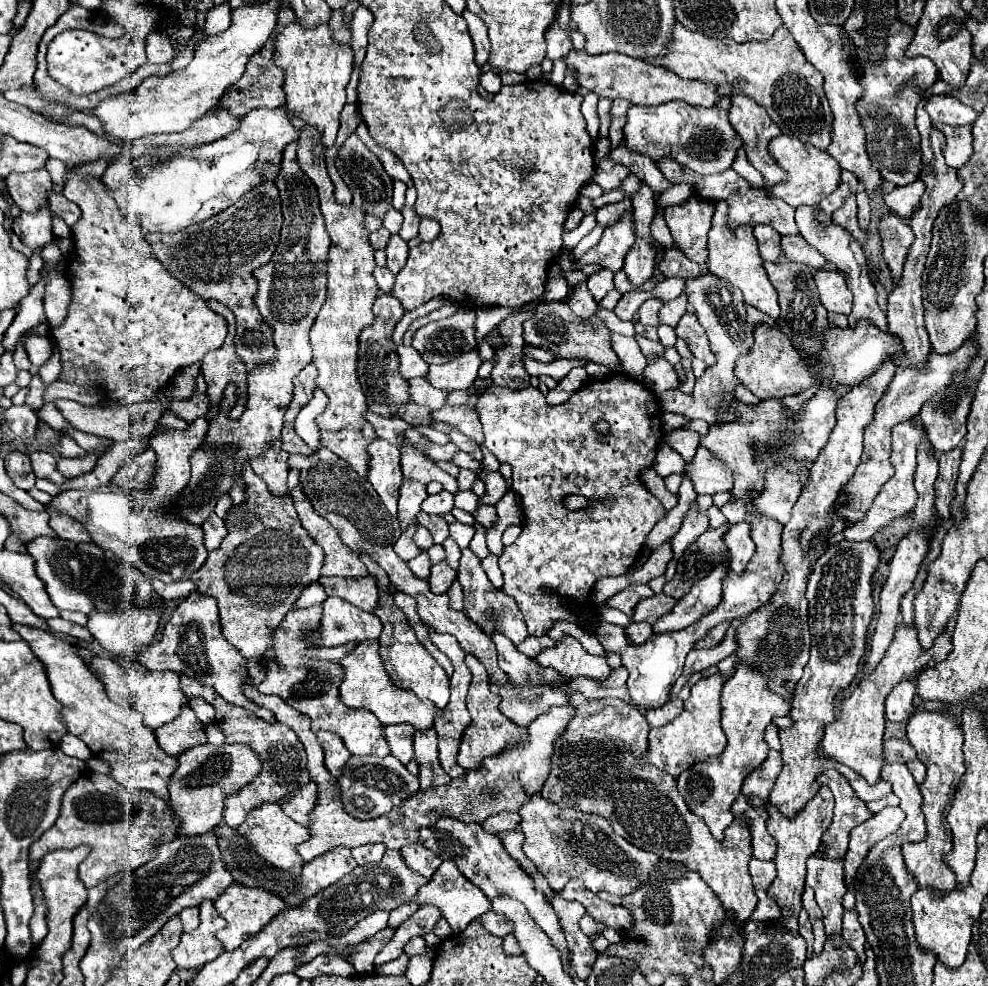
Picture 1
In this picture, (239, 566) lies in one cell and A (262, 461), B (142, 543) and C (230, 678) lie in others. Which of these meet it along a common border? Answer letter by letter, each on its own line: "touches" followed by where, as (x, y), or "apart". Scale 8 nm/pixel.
A: touches (265, 482)
B: touches (200, 566)
C: touches (220, 624)

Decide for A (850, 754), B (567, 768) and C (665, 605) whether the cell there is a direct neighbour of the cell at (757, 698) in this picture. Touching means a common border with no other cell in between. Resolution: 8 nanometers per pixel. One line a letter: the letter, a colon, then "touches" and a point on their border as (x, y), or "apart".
A: apart
B: touches (697, 815)
C: apart

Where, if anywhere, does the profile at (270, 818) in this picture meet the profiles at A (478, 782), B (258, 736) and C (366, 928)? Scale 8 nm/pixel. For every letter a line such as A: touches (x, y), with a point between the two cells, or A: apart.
A: touches (302, 842)
B: touches (256, 806)
C: apart

